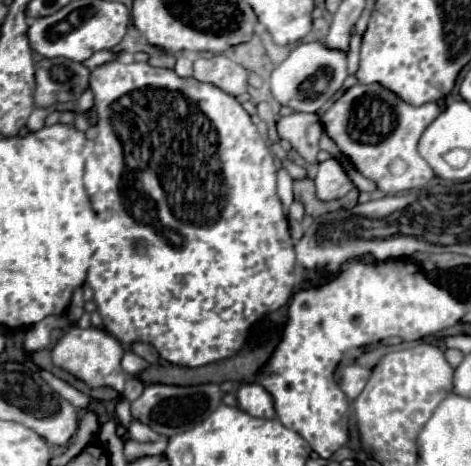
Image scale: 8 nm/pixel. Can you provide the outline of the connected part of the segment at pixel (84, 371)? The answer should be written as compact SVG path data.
M70 328L66 330L66 334L58 340L58 344L54 346L52 350L52 362L74 374L76 378L80 378L82 382L86 382L88 386L110 386L118 392L118 404L116 404L116 416L120 420L120 424L128 430L130 424L132 424L132 416L130 416L130 402L124 398L124 382L126 382L126 372L122 370L120 366L120 360L122 360L122 354L124 354L124 348L120 346L120 342L108 334L106 330L102 328Z

